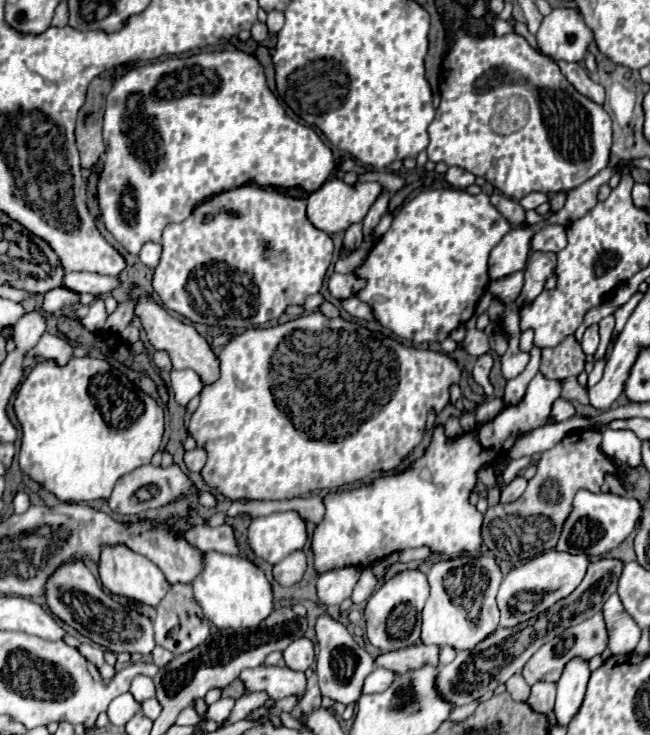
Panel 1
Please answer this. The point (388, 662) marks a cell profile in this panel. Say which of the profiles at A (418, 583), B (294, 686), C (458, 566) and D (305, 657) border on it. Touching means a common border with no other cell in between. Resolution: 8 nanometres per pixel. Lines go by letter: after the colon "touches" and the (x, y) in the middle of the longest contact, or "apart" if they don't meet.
A: touches (401, 648)
B: apart
C: touches (429, 644)
D: apart

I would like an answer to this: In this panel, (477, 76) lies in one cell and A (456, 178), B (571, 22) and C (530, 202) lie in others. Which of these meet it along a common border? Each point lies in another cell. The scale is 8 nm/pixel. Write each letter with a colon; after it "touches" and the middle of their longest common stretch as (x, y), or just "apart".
A: touches (463, 169)
B: touches (545, 54)
C: touches (534, 191)

